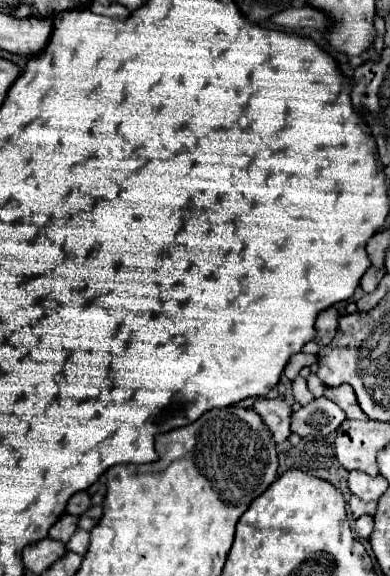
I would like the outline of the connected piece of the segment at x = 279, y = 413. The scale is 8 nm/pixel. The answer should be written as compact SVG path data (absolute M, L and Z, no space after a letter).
M257 399L253 409L261 415L265 425L273 433L275 443L287 441L287 437L291 435L289 425L291 425L291 413L293 411L283 399Z

